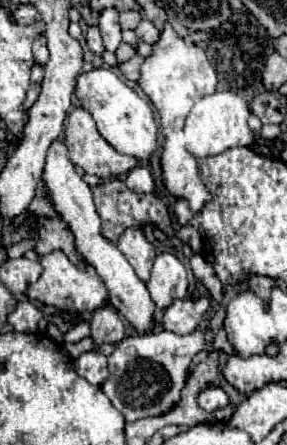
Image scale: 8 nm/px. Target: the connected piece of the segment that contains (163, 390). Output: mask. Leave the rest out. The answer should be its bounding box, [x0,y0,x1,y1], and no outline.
[102,331,204,423]

